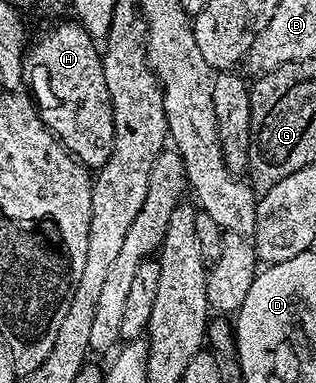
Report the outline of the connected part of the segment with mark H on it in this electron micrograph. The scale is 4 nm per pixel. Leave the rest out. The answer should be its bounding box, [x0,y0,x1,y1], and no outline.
[21,21,113,169]

